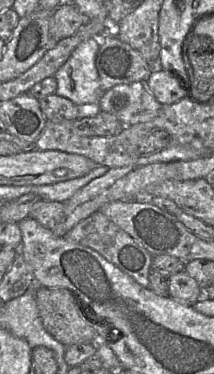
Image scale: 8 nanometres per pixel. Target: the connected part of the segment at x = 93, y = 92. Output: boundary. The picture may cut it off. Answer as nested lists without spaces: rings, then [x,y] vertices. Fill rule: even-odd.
[[[99,39],[83,41],[54,75],[56,94],[82,108],[83,114],[101,112],[99,100],[107,91],[103,90],[95,65],[98,49]]]

